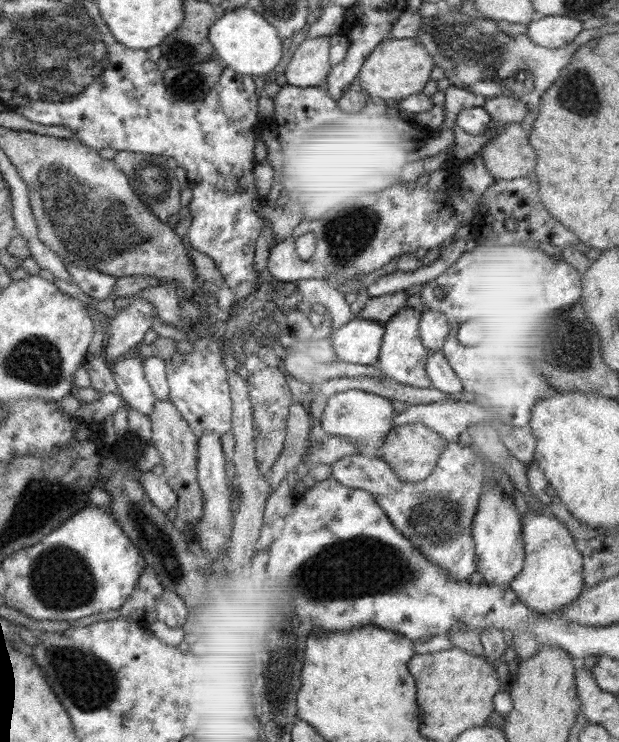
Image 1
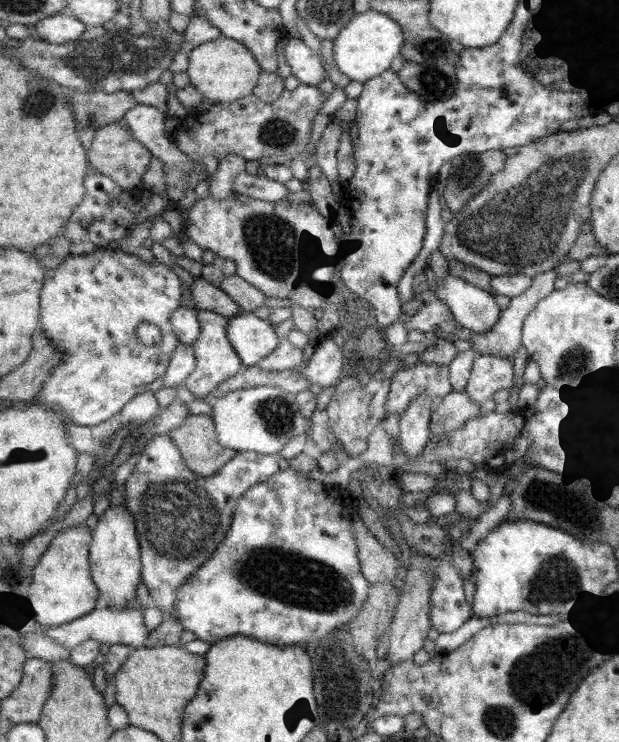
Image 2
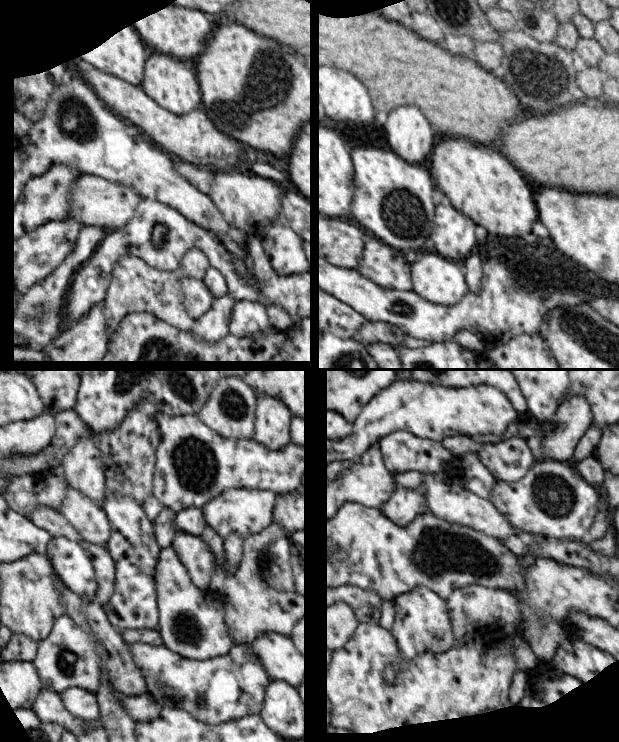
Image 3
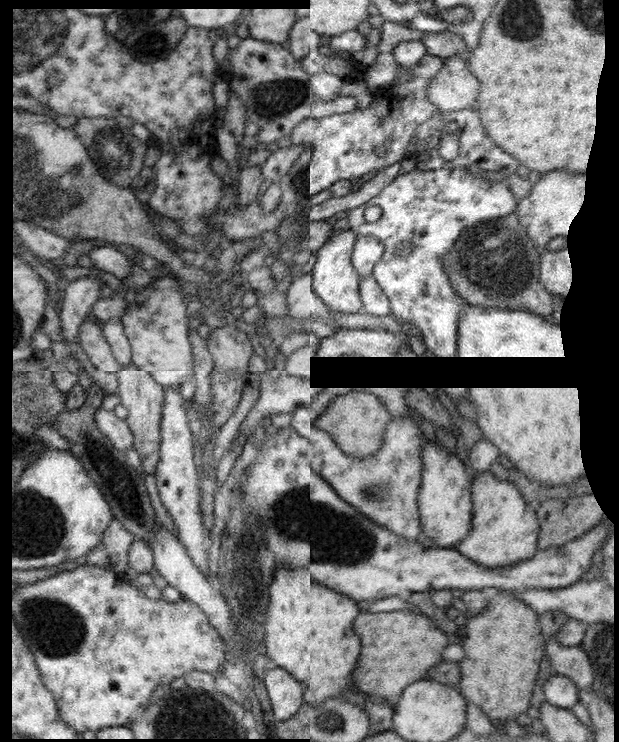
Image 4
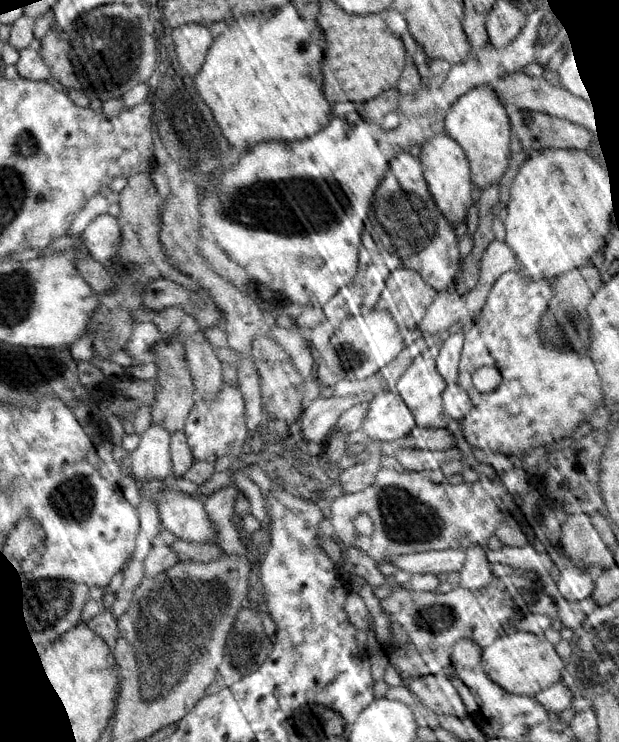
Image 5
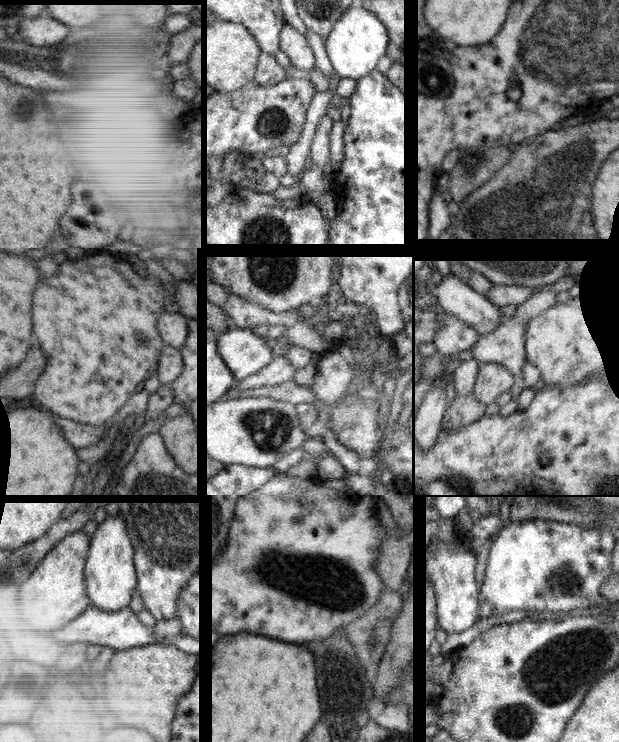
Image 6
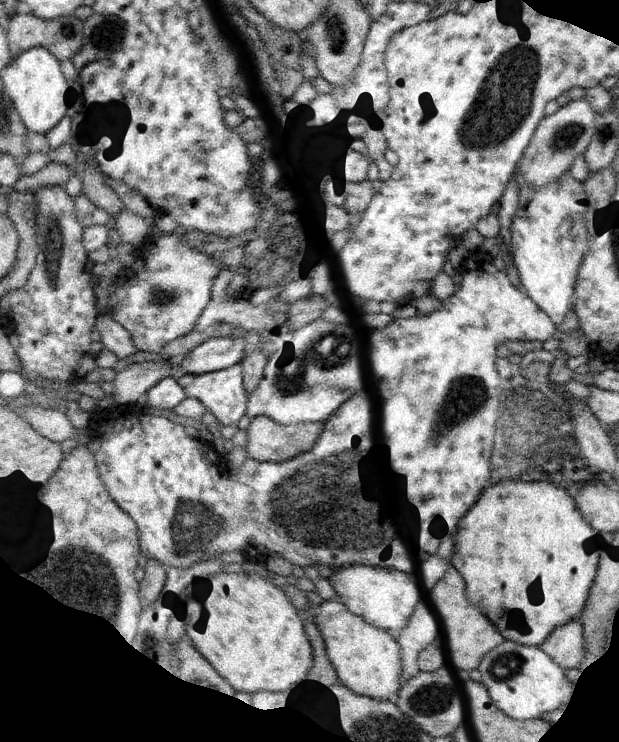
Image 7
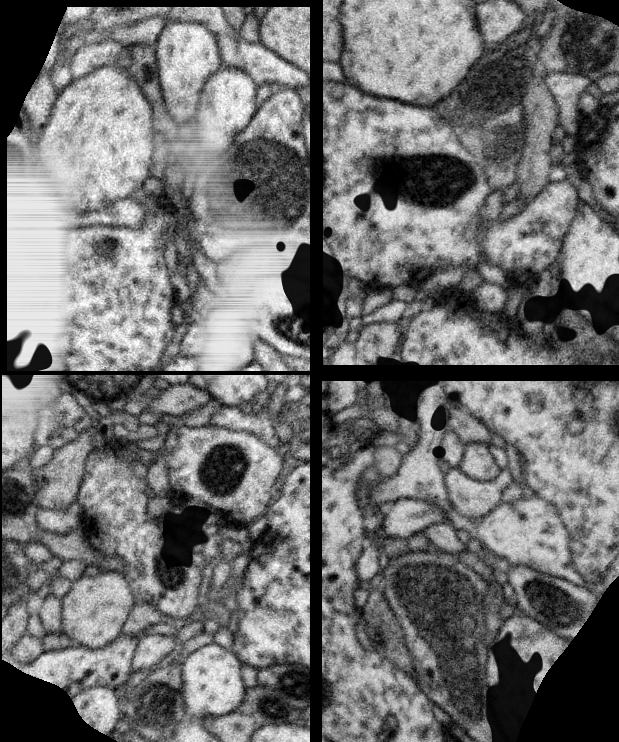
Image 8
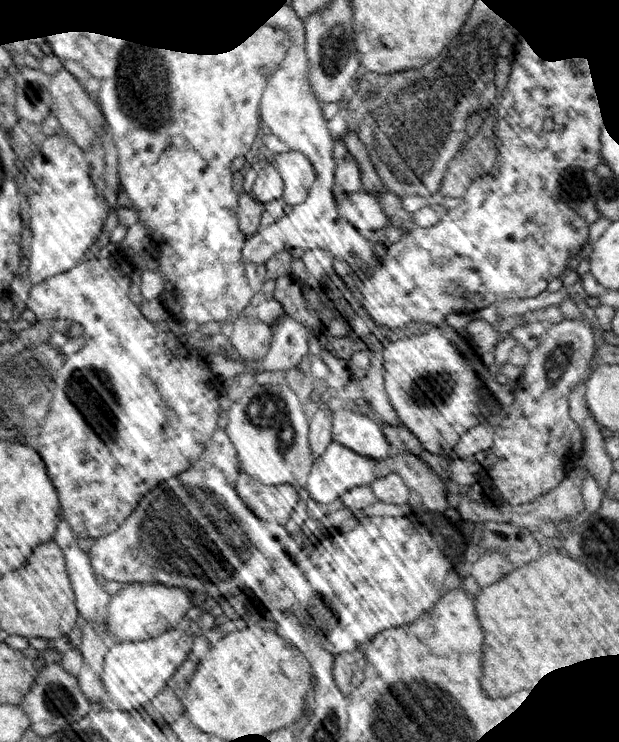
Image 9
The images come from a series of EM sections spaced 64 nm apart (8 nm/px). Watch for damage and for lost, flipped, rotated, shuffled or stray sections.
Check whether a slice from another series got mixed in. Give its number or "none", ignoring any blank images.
3

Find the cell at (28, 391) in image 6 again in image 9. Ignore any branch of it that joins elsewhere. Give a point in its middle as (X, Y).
(344, 665)

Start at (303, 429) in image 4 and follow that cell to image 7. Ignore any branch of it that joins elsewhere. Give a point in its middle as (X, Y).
(351, 503)

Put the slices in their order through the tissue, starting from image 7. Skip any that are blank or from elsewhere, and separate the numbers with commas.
7, 9, 8, 6, 2, 5, 1, 4

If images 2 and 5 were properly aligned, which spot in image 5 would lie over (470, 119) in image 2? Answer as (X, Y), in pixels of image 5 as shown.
(260, 706)

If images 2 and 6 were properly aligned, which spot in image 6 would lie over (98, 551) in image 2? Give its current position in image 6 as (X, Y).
(97, 552)

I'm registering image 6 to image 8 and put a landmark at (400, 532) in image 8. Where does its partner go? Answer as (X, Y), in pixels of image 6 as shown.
(456, 278)

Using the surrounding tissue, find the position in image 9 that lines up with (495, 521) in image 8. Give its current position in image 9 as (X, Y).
(302, 139)

